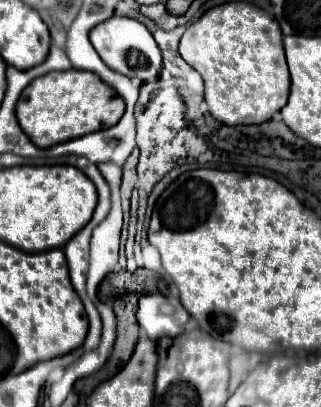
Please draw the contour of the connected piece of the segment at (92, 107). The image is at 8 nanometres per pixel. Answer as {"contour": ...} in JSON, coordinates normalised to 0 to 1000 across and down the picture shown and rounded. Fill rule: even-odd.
{"contour":[[[224,167],[206,177],[150,177],[81,211],[50,256],[50,290],[118,364],[156,364],[187,349],[299,324],[305,314],[343,314],[368,300],[374,260],[386,260],[386,246],[293,177]],[[355,260],[361,275],[349,270]]]}

